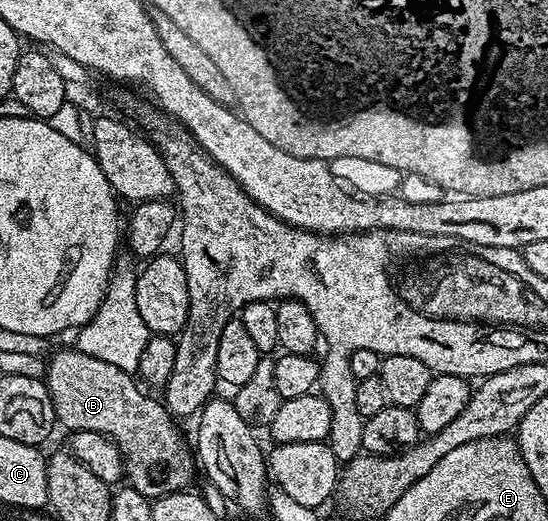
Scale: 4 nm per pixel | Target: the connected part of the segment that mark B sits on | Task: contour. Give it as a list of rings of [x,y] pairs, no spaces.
[[[79,349],[59,350],[46,363],[45,381],[47,391],[53,400],[55,420],[67,432],[84,430],[85,432],[101,432],[106,434],[123,454],[123,468],[126,481],[141,496],[157,499],[178,490],[188,489],[197,474],[197,458],[192,447],[183,439],[178,430],[176,419],[168,412],[166,405],[158,397],[150,398],[148,391],[132,375],[117,368],[116,364],[107,364],[95,356],[86,355]]]

